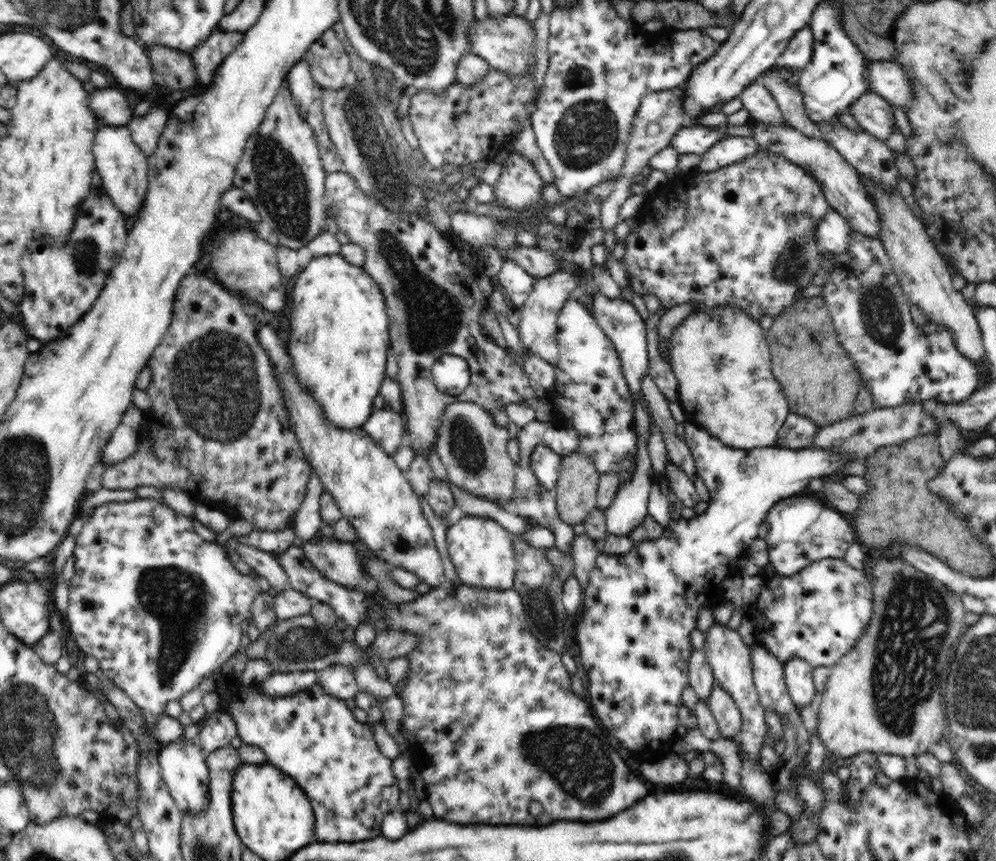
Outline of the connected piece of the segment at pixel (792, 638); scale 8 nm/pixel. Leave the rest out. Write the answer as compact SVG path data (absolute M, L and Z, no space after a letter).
M826 558L814 562L790 577L776 574L761 587L755 600L758 643L782 664L801 658L813 668L832 667L864 634L872 618L872 602L874 591L870 578L843 559Z

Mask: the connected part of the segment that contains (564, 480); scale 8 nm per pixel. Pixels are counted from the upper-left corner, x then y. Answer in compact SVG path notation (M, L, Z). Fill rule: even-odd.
M576 450L562 456L558 482L552 494L560 518L571 527L584 523L597 506L600 473L586 455Z

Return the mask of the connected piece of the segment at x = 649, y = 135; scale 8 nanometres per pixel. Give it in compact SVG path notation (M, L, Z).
M681 86L671 90L648 93L640 102L633 116L626 156L621 171L616 177L616 182L614 182L614 190L601 204L600 220L605 232L614 230L617 224L621 222L618 211L620 206L626 202L626 198L631 195L630 185L637 181L642 168L649 166L649 160L663 148L670 145L672 138L682 127L693 125L688 116L685 116L684 96L686 96L686 90Z

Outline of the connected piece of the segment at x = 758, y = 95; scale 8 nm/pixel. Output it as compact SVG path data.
M756 81L739 96L742 99L743 108L748 110L751 120L764 124L787 124L780 107L768 93L768 89L764 89Z

